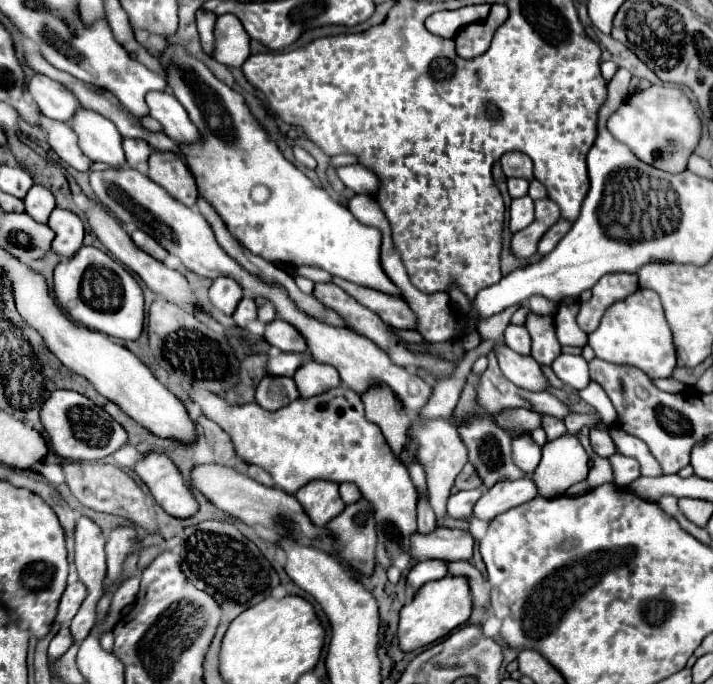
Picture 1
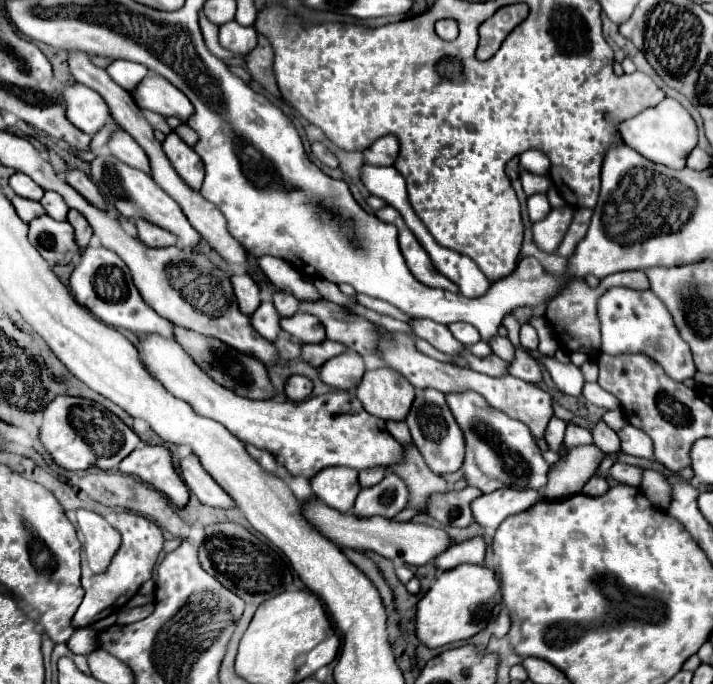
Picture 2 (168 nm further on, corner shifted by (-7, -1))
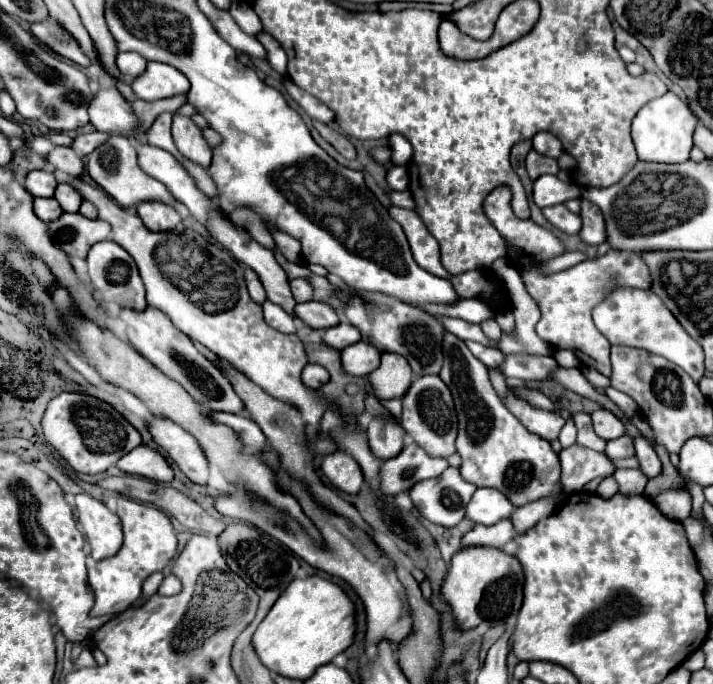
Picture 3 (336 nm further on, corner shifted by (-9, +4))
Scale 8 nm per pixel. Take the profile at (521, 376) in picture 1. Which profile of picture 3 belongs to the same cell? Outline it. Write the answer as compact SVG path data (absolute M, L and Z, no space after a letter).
M494 319L482 321L482 323L480 323L480 327L482 327L484 335L486 335L490 341L500 341L500 337L502 337L502 329L498 327L498 323L496 323Z

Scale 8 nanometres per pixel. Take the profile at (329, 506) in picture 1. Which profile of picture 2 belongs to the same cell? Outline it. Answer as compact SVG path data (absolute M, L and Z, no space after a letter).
M326 468L312 478L312 492L338 512L350 512L360 492L354 468Z

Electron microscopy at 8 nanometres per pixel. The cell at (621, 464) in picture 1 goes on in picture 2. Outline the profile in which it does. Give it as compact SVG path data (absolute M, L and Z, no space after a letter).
M616 462L610 468L610 478L622 482L622 484L630 484L630 486L640 486L640 478L642 478L642 468L638 466L630 466L630 464L622 464Z

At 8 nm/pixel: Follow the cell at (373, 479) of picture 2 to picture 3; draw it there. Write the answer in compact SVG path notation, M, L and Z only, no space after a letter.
M370 419L368 427L368 445L370 451L374 453L374 457L378 457L380 461L388 461L392 457L396 457L396 453L400 453L400 449L404 447L404 429L396 423L384 423L382 419Z

